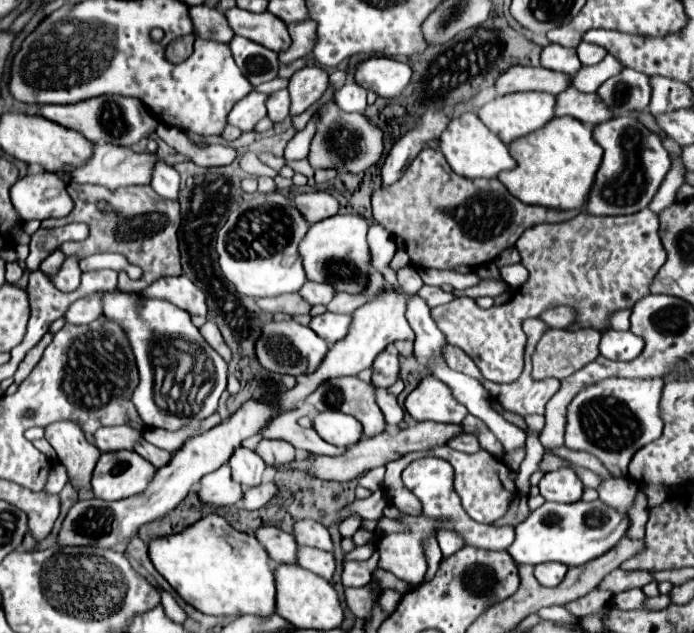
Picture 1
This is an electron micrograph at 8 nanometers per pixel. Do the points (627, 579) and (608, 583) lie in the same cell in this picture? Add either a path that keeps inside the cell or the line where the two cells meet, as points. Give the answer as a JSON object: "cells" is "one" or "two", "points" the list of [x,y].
{"cells":"one","points":[[617,587]]}

